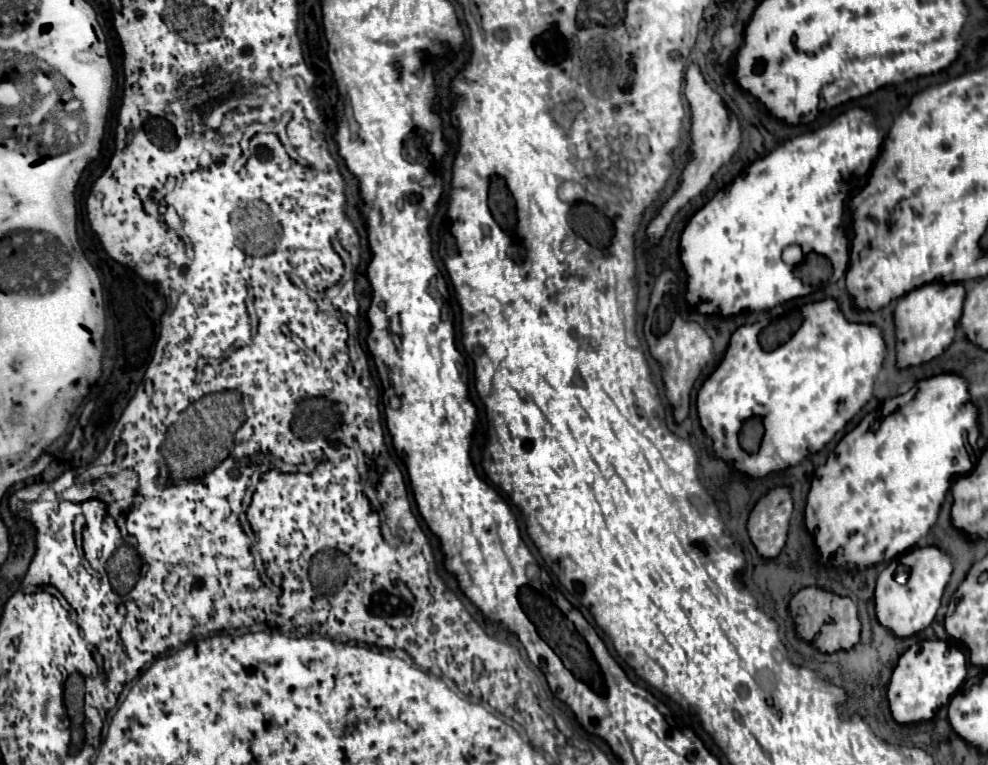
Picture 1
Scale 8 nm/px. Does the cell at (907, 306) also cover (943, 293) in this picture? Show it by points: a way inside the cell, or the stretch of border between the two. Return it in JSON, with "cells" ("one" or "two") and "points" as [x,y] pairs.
{"cells":"one","points":[[925,315]]}

